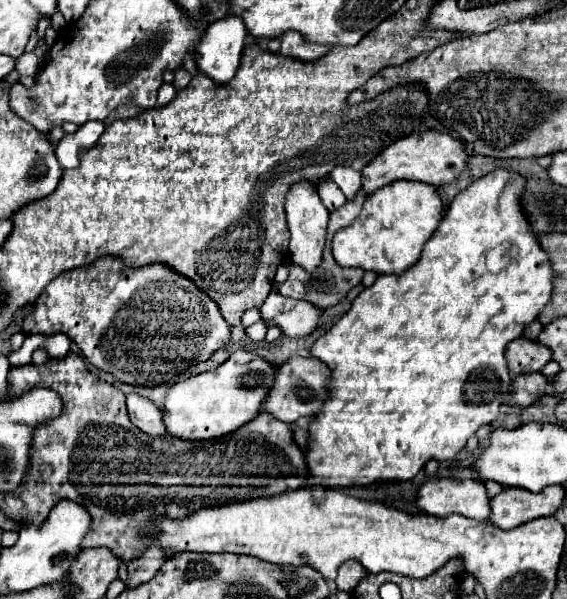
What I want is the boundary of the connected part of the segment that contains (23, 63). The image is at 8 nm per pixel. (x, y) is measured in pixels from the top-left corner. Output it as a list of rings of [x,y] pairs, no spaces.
[[[24,52],[18,60],[16,60],[16,70],[24,76],[36,76],[38,68],[42,66],[42,60],[38,56],[34,56],[32,52]]]

